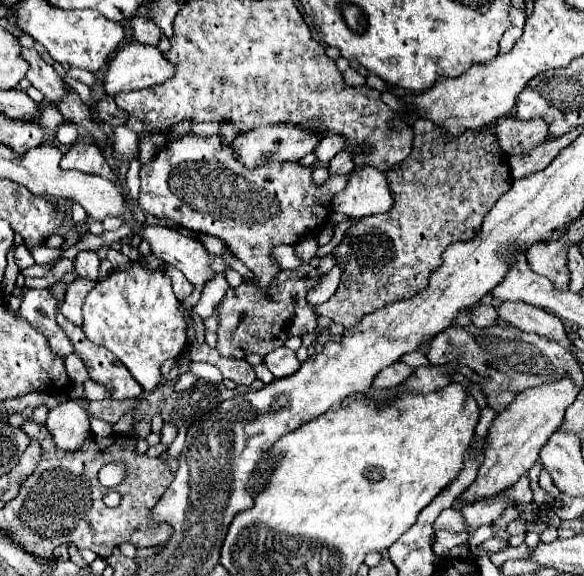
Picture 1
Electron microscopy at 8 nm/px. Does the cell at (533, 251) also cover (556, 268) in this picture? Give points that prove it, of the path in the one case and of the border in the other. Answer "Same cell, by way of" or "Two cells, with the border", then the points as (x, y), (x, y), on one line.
Same cell, by way of (544, 260)

